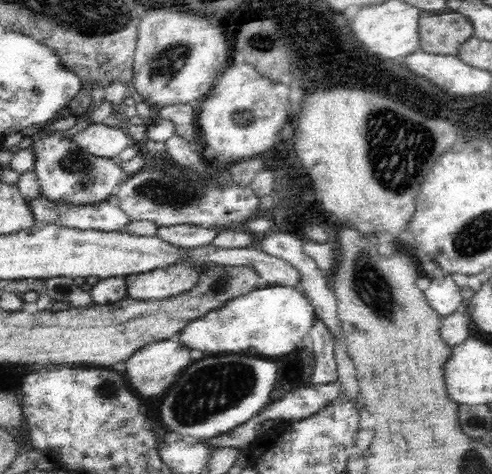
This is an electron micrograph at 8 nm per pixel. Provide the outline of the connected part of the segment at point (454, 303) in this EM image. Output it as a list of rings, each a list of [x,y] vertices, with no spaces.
[[[445,273],[443,278],[430,278],[430,285],[424,290],[427,302],[441,316],[447,316],[457,310],[465,301],[461,297],[461,288],[455,283],[453,273]]]

